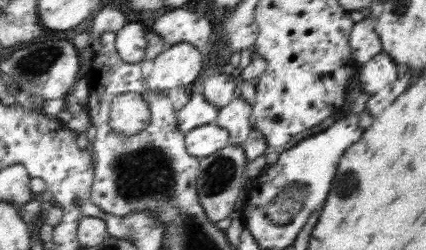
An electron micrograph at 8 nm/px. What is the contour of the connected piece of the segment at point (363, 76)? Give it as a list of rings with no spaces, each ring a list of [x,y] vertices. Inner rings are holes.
[[[382,51],[359,67],[358,80],[361,93],[369,96],[378,93],[389,83],[396,80],[401,74],[394,60]]]

